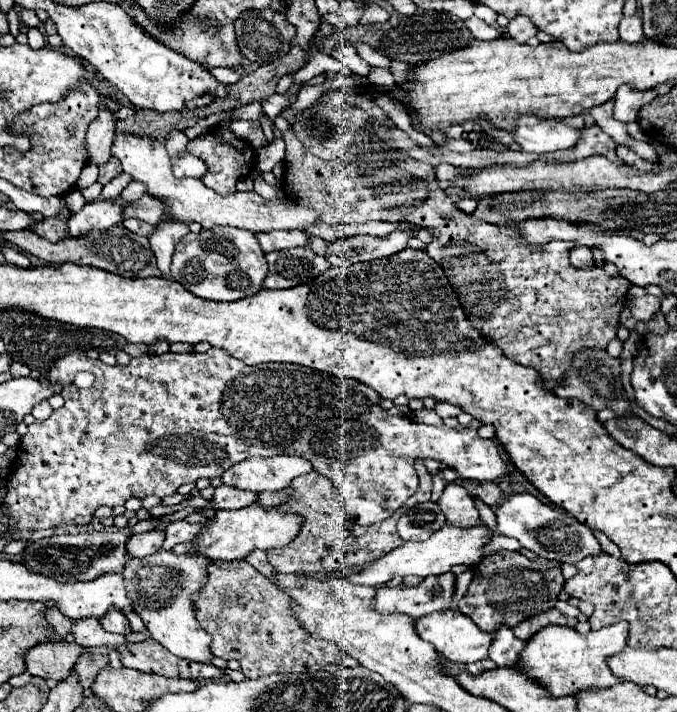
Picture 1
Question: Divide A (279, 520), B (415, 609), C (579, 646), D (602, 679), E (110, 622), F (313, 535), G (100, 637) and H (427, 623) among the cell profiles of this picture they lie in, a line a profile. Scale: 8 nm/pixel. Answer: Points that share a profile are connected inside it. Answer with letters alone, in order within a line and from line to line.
A
B
C D
E
F
G
H

